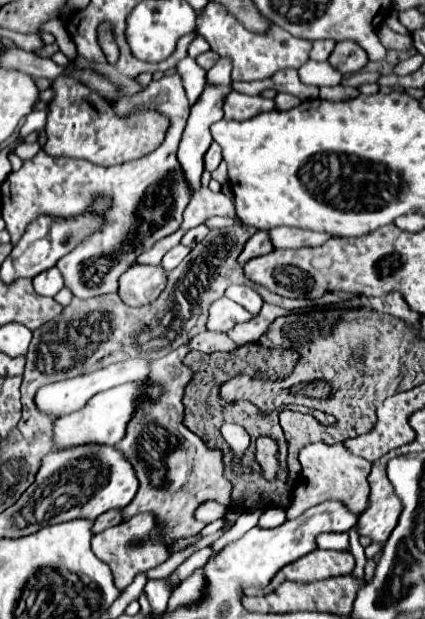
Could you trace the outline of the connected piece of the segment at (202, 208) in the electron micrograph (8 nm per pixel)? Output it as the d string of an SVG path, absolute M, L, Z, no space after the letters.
M200 188L198 192L192 194L192 200L184 210L182 228L190 230L212 216L236 218L234 202L224 192L212 192L210 188Z

